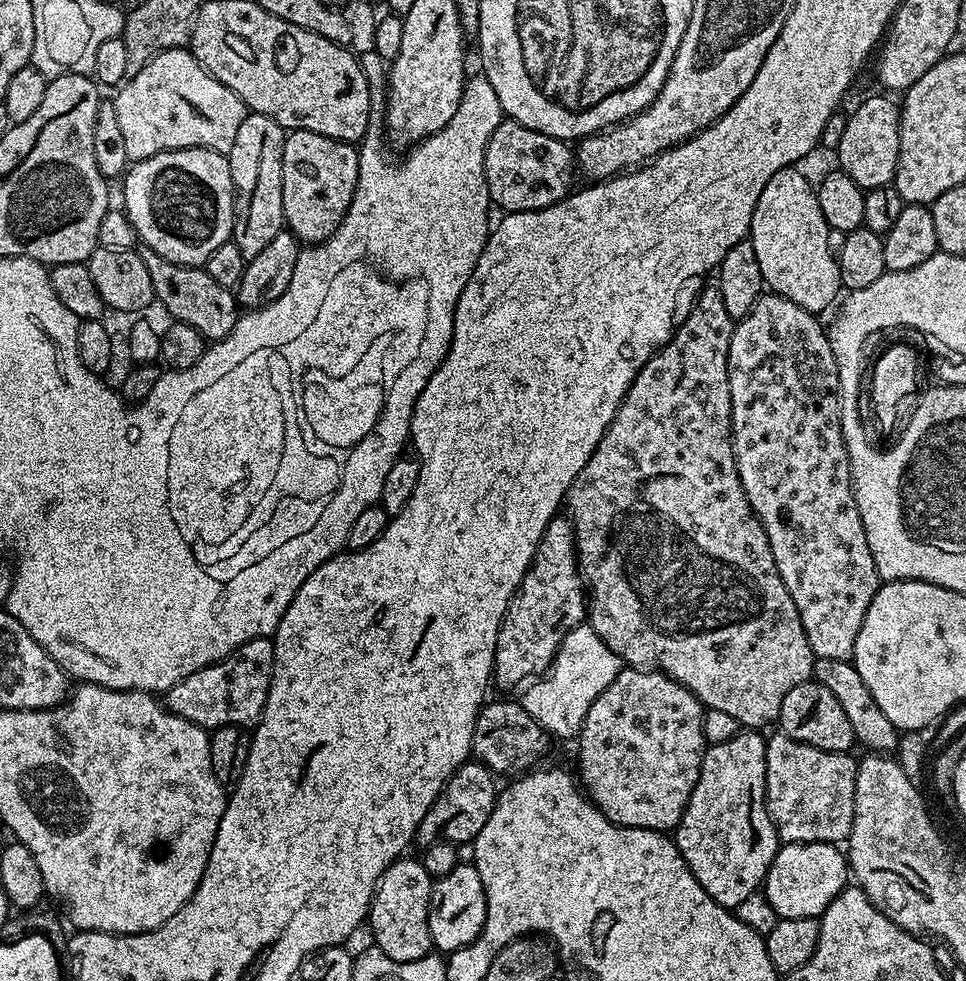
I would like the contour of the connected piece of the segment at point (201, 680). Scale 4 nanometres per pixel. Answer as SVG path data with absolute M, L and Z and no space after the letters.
M251 640L230 653L225 660L219 660L217 664L211 664L182 678L182 682L168 689L166 707L205 730L225 728L228 724L255 725L264 715L273 666L272 640Z

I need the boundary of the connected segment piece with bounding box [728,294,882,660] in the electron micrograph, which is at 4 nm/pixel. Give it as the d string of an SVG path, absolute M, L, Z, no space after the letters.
M764 294L741 320L735 321L728 351L728 377L732 399L732 449L736 455L738 474L742 478L746 498L766 530L766 538L770 542L770 550L774 554L778 574L782 574L782 582L786 582L786 590L790 590L790 598L794 598L794 606L798 606L798 614L802 618L802 630L806 630L806 638L812 647L813 657L852 660L854 642L858 638L858 630L862 630L862 618L866 618L866 610L870 610L870 602L882 581L874 566L874 554L870 554L870 546L866 542L862 514L858 514L852 489L850 458L846 454L846 442L842 438L838 366L834 362L834 350L828 341L825 325L820 325L816 320L819 319L813 313L798 306L790 298Z

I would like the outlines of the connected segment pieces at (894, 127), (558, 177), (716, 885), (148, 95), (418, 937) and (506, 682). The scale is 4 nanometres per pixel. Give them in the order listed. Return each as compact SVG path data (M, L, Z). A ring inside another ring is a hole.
M868 96L853 112L847 113L846 130L842 130L842 142L834 150L840 159L839 171L845 172L865 190L892 184L898 166L898 138L900 137L900 109L897 101L884 96Z
M507 118L490 134L484 177L488 183L488 199L501 208L501 213L542 210L564 200L574 188L572 172L574 176L574 152L563 140L555 140Z
M740 730L735 736L724 740L720 744L711 745L704 753L704 761L700 767L698 774L698 782L694 786L694 790L690 794L690 802L684 808L684 813L679 824L674 829L674 839L676 841L676 849L682 854L682 858L686 862L686 866L694 874L694 878L698 878L698 882L702 886L702 890L706 890L706 894L710 894L710 898L714 898L714 902L718 902L723 908L734 910L742 902L746 902L746 898L750 898L763 885L765 876L774 862L777 849L780 848L782 841L776 835L776 827L768 813L768 803L766 802L766 740L759 731L756 730Z
M187 47L166 49L114 97L126 154L135 162L173 148L209 148L227 153L246 115L244 103L196 61Z
M408 859L395 860L384 871L382 878L376 884L376 892L372 896L372 905L368 907L368 919L366 921L366 928L372 931L371 943L379 948L382 954L394 958L394 962L414 962L433 951L430 926L428 925L428 911L430 910L434 878L419 859Z
M558 514L546 526L540 539L538 550L534 554L528 572L516 587L512 601L504 615L496 639L496 662L494 665L494 684L500 688L512 688L515 684L523 685L533 678L539 678L547 672L564 635L586 620L586 584L578 571L576 558L576 535L572 533L572 521L567 515Z

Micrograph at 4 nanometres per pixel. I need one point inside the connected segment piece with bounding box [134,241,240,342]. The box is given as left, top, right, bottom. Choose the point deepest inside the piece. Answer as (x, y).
(192, 297)

